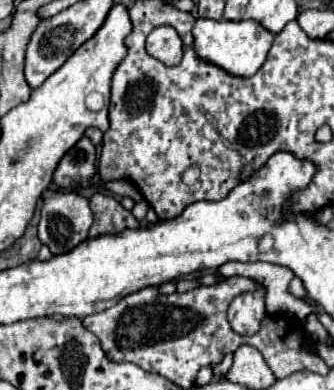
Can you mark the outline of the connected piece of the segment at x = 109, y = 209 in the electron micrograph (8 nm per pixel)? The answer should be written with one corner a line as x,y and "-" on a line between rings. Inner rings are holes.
95,192
91,196
91,210
95,220
89,230
89,236
99,236
103,232
121,232
123,228
139,226
139,222
129,210
125,210
115,198
103,192

